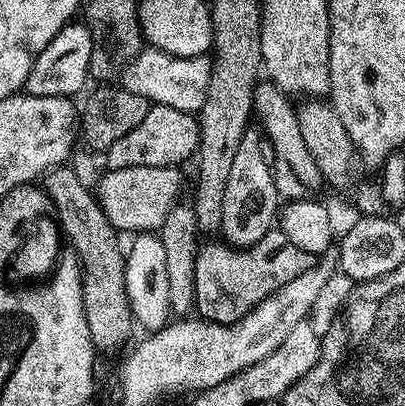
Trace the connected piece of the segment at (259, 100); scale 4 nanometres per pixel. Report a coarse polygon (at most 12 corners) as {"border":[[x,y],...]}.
{"border":[[255,85],[254,115],[271,141],[284,201],[310,201],[325,181],[288,93]]}

